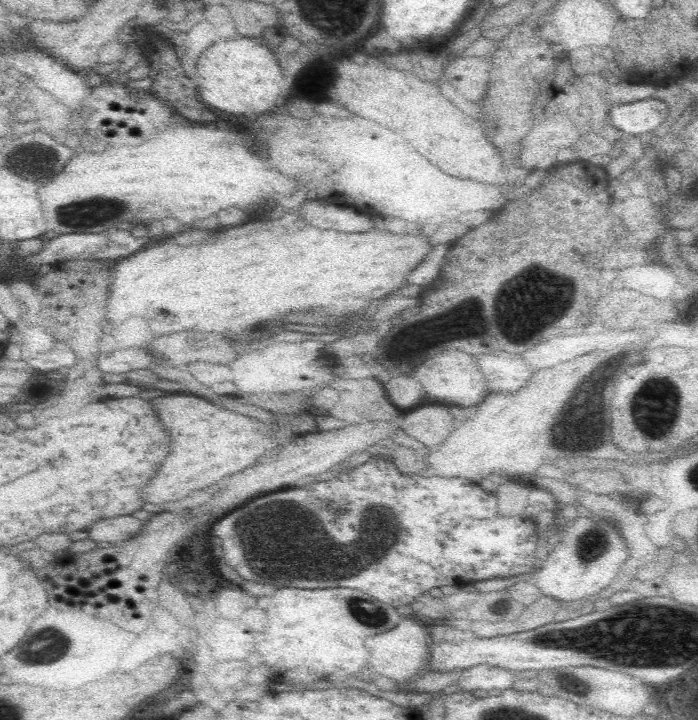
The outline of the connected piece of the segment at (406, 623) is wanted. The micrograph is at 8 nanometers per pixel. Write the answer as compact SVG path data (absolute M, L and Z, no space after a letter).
M402 620L396 628L388 630L376 636L370 636L365 639L367 651L370 652L372 660L372 668L396 682L410 681L412 676L427 671L426 660L428 660L428 634L424 632L424 628L420 624L416 624L414 620Z

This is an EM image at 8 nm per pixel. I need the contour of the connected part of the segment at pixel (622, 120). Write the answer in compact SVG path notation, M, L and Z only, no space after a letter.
M642 100L634 104L622 104L612 108L608 114L607 122L614 128L628 132L628 134L655 134L664 121L669 120L668 106L660 100Z

